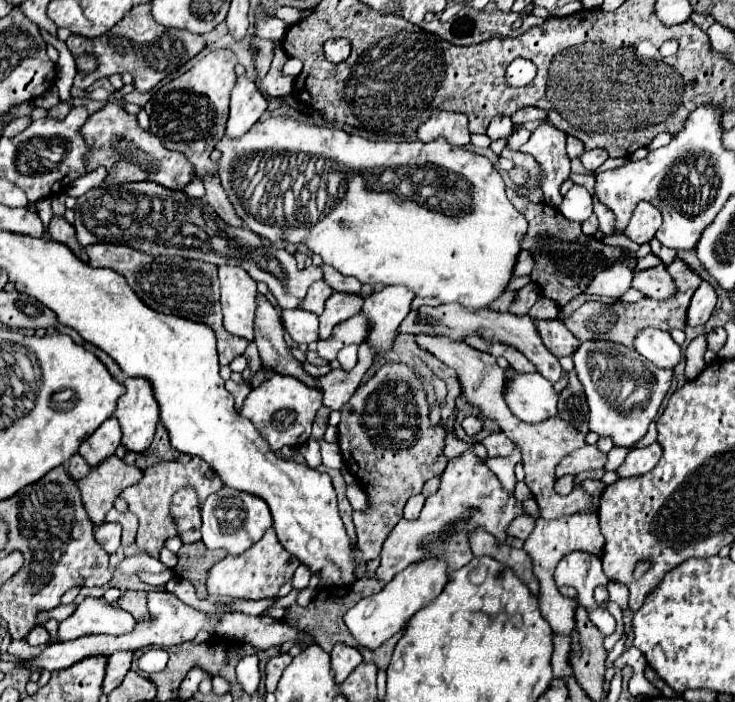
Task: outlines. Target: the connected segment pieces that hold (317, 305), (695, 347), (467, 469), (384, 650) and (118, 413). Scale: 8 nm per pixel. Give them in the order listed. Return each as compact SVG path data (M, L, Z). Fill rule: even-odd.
M318 281L318 283L312 283L310 289L308 289L308 295L304 299L304 303L300 305L302 309L310 311L310 313L316 313L316 315L322 315L324 311L324 305L326 305L326 297L330 297L332 291L328 287L326 281Z
M700 335L692 339L692 343L686 349L686 377L694 379L704 369L704 351L706 351L706 335Z
M466 451L446 465L440 475L440 487L426 499L420 517L416 521L400 519L394 531L390 531L380 553L380 567L376 569L376 575L388 583L410 563L428 557L446 559L452 573L472 559L470 543L466 543L466 539L474 527L486 529L498 539L498 543L504 543L508 539L506 531L510 521L522 513L522 503L502 489L498 477L482 463L482 459L478 459L472 451Z
M402 633L394 635L392 639L388 639L382 647L378 647L378 649L374 649L374 651L370 651L370 649L362 649L364 661L368 661L368 663L376 663L376 667L378 667L380 671L386 671L386 667L388 667L388 663L390 663L390 657L392 657L392 649L394 649L394 645L398 643L400 637L402 637Z
M126 379L126 393L118 399L114 417L122 427L122 445L128 451L146 451L158 425L158 403L148 379Z

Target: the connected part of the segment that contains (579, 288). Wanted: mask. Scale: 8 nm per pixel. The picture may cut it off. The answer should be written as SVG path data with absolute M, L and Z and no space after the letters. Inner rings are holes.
M510 188L506 189L506 195L512 201L512 205L520 213L526 215L526 219L530 223L530 229L522 241L522 247L524 249L538 247L534 253L536 267L530 273L530 277L542 289L542 295L556 301L558 307L564 307L574 295L582 293L588 287L588 283L594 279L594 275L598 275L600 271L610 267L610 263L622 261L622 247L612 247L612 245L606 245L602 239L596 239L592 235L584 235L580 231L580 223L568 221L554 207L550 207L545 202L533 203ZM584 263L586 263L586 267L584 267ZM580 275L590 275L590 277L584 279Z

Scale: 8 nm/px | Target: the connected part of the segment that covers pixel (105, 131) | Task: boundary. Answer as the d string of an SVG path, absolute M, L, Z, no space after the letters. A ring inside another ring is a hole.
M110 103L84 123L84 139L88 145L98 147L94 157L88 159L88 171L104 165L108 169L108 185L130 183L130 181L154 181L168 189L182 189L192 181L194 169L188 159L180 153L164 149L160 139L138 125L138 119L126 113L120 105ZM116 165L116 169L114 169Z

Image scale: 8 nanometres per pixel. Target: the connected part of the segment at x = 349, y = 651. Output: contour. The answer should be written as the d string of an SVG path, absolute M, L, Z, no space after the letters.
M338 643L332 653L332 673L334 673L334 681L336 685L342 685L346 681L346 677L362 663L362 655L356 647L348 647Z

